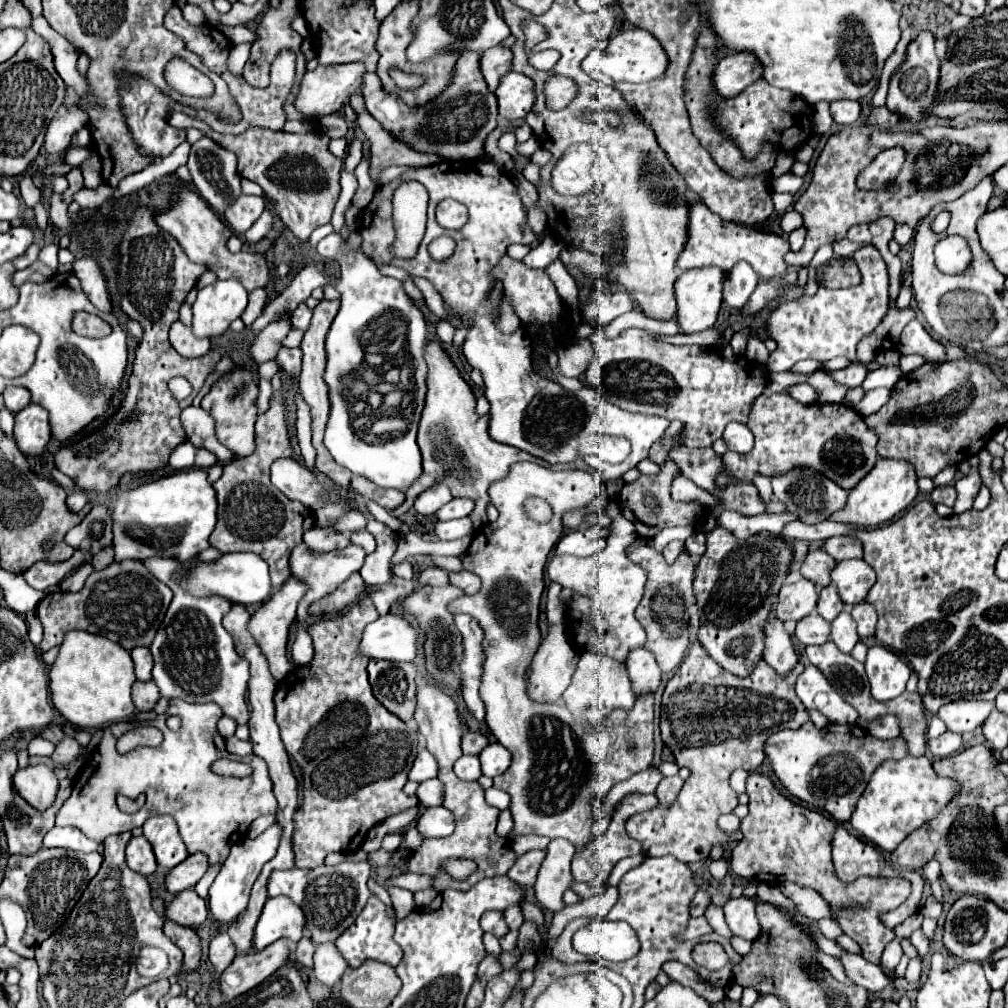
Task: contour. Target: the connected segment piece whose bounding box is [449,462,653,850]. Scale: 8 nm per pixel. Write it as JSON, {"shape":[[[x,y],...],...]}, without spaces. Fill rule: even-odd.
{"shape":[[[517,462],[517,464],[513,464],[511,470],[509,470],[509,474],[507,474],[503,480],[493,482],[491,488],[489,488],[489,496],[491,496],[493,506],[499,510],[499,518],[497,518],[493,524],[487,524],[487,526],[481,528],[479,532],[475,532],[471,546],[467,548],[465,554],[461,554],[463,568],[469,570],[469,572],[473,572],[473,574],[477,574],[477,576],[481,578],[481,582],[483,582],[483,588],[481,588],[479,594],[475,594],[475,596],[461,596],[461,598],[457,598],[457,600],[453,600],[453,602],[449,604],[449,610],[451,610],[453,614],[457,614],[457,612],[471,614],[471,616],[481,624],[481,628],[485,630],[485,670],[483,670],[479,694],[481,694],[481,700],[483,700],[485,706],[487,706],[487,718],[485,718],[485,720],[487,720],[489,730],[493,732],[493,736],[495,736],[495,738],[511,752],[511,756],[513,756],[513,762],[511,762],[509,770],[507,770],[505,774],[497,776],[497,778],[495,778],[495,784],[493,784],[495,788],[499,788],[499,790],[503,790],[503,792],[507,792],[507,794],[511,796],[511,806],[509,806],[509,810],[511,810],[513,822],[515,822],[513,834],[515,834],[515,836],[521,836],[521,834],[539,834],[539,836],[549,836],[551,840],[555,840],[555,838],[565,838],[565,840],[569,840],[577,850],[583,850],[583,848],[589,846],[589,842],[593,842],[593,838],[595,838],[595,836],[593,836],[593,824],[595,824],[595,822],[593,822],[593,798],[605,798],[605,796],[609,794],[609,790],[611,790],[615,784],[619,784],[619,782],[623,782],[623,780],[629,780],[633,774],[637,774],[637,772],[641,772],[641,770],[647,770],[647,768],[651,766],[651,762],[653,762],[653,694],[651,694],[651,692],[639,696],[639,698],[635,700],[635,704],[633,704],[631,710],[623,710],[625,726],[621,726],[621,710],[615,710],[615,712],[609,716],[609,718],[613,720],[613,726],[609,726],[611,722],[609,722],[609,718],[607,718],[607,726],[603,726],[603,728],[591,728],[591,726],[583,726],[583,724],[575,722],[573,714],[569,714],[569,710],[565,710],[565,704],[563,704],[561,700],[559,700],[559,702],[553,702],[553,704],[539,704],[539,702],[533,702],[533,700],[529,698],[529,694],[527,694],[527,678],[525,678],[525,674],[527,674],[527,670],[529,670],[529,666],[531,666],[531,660],[533,660],[533,656],[535,656],[535,652],[537,652],[537,646],[541,644],[541,632],[539,632],[539,628],[537,628],[537,616],[539,616],[541,594],[543,594],[545,590],[545,583],[543,580],[545,562],[547,562],[547,556],[549,556],[551,548],[559,542],[559,538],[561,538],[561,534],[563,534],[563,524],[561,524],[563,512],[575,508],[577,502],[579,502],[579,498],[581,498],[581,494],[583,494],[583,506],[587,506],[587,504],[591,504],[591,502],[595,500],[597,486],[595,486],[595,480],[591,478],[589,472],[582,470],[553,470],[552,468],[545,468],[545,466],[541,466],[536,462]],[[529,496],[543,498],[543,500],[553,508],[553,518],[551,518],[547,524],[537,524],[537,522],[533,522],[531,518],[527,518],[527,514],[525,514],[525,500],[527,500]]]}

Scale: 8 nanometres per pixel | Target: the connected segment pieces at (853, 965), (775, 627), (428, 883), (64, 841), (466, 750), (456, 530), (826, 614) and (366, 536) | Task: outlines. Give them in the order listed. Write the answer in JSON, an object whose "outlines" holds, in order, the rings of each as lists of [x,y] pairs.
{"outlines":[[[[845,954],[843,958],[843,966],[845,966],[845,974],[859,986],[867,988],[869,992],[881,992],[883,988],[887,988],[891,984],[891,974],[887,974],[881,966],[875,966],[871,962],[867,962],[863,956],[857,954]]],[[[771,620],[765,632],[765,662],[769,662],[769,666],[773,666],[773,670],[777,670],[777,674],[781,676],[789,674],[789,670],[793,670],[793,666],[797,664],[791,636],[783,630],[779,620]]],[[[407,872],[407,874],[393,876],[391,884],[407,888],[411,892],[419,892],[419,890],[425,890],[425,888],[433,888],[433,878],[429,878],[429,876],[417,876],[413,872]]],[[[51,828],[47,834],[45,834],[45,840],[43,840],[43,846],[45,848],[67,848],[67,850],[77,850],[77,852],[93,852],[99,848],[99,844],[91,838],[87,838],[81,830],[77,828]]],[[[467,730],[463,734],[463,754],[479,754],[487,744],[489,744],[489,740],[481,732]]],[[[469,516],[459,518],[459,520],[447,520],[447,522],[437,522],[435,534],[439,540],[457,540],[473,534],[473,522]]],[[[829,584],[829,586],[825,586],[825,588],[821,590],[819,602],[817,602],[817,612],[819,612],[827,622],[833,622],[833,620],[841,614],[841,610],[845,610],[845,608],[847,608],[847,606],[845,606],[845,602],[841,602],[841,598],[839,598],[839,594],[837,594],[837,590],[835,590],[833,584]]],[[[357,530],[349,536],[349,542],[351,544],[359,544],[359,546],[365,546],[367,552],[373,552],[375,550],[375,544],[371,544],[371,534],[367,530]]]]}

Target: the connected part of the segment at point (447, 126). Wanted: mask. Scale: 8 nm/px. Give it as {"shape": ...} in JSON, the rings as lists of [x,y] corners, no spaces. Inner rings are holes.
{"shape":[[[465,52],[459,56],[449,86],[435,96],[431,102],[417,108],[407,106],[397,94],[383,90],[377,74],[365,74],[363,78],[363,98],[369,114],[381,122],[395,140],[407,144],[415,152],[435,154],[443,160],[475,160],[483,156],[483,142],[487,134],[497,126],[497,98],[489,92],[481,70],[479,54]]]}

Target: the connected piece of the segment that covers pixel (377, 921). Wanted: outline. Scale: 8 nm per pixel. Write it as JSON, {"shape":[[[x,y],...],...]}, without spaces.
{"shape":[[[371,894],[369,902],[365,904],[363,912],[357,916],[355,924],[351,924],[337,940],[335,946],[337,950],[343,954],[343,958],[347,960],[347,964],[351,968],[361,966],[365,960],[379,960],[391,966],[397,966],[401,962],[403,950],[401,946],[397,946],[397,942],[393,940],[393,930],[395,930],[395,915],[392,908],[385,906],[375,894]]]}

